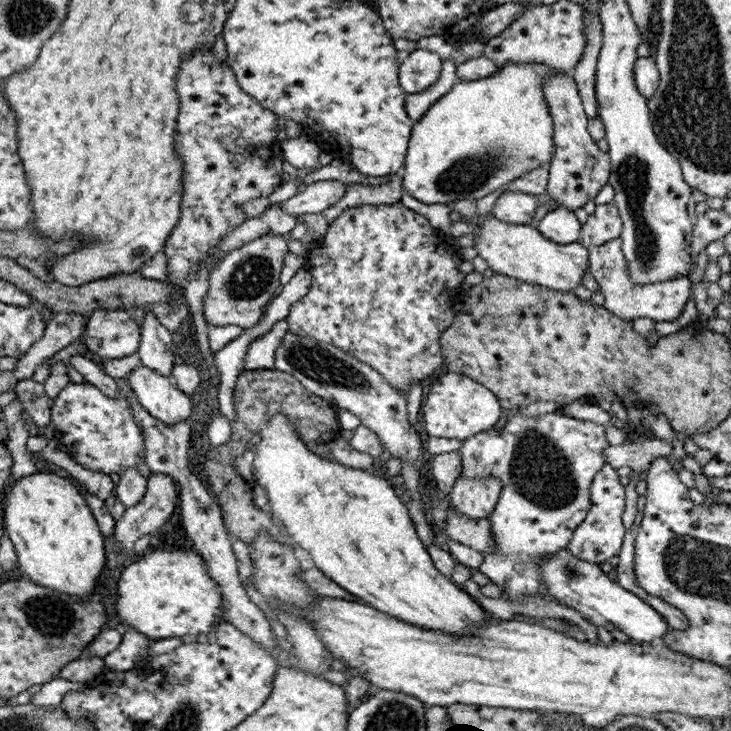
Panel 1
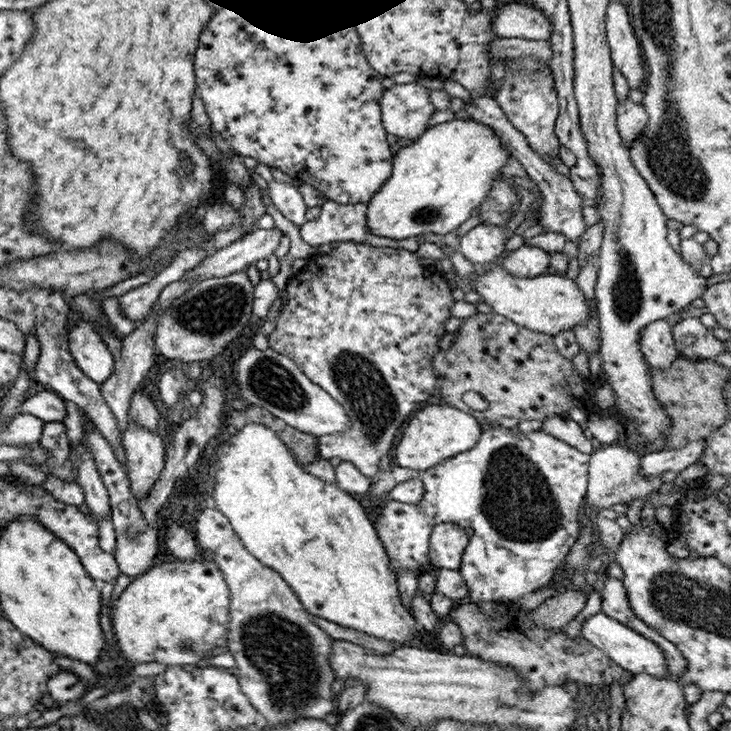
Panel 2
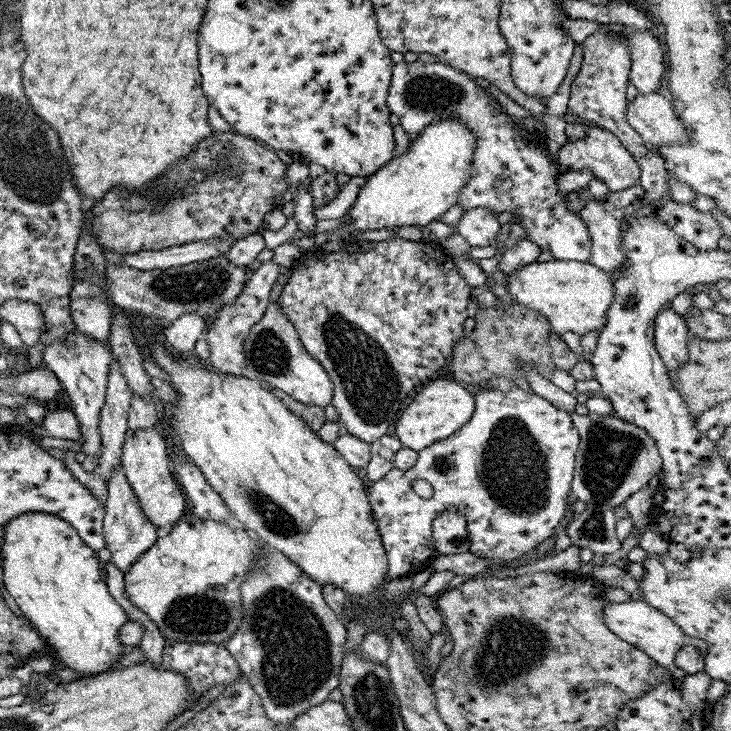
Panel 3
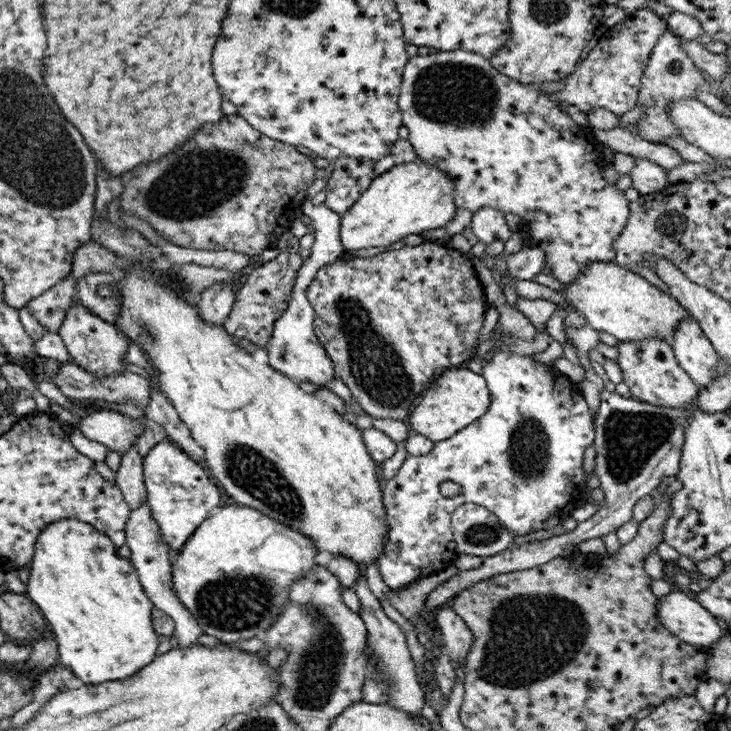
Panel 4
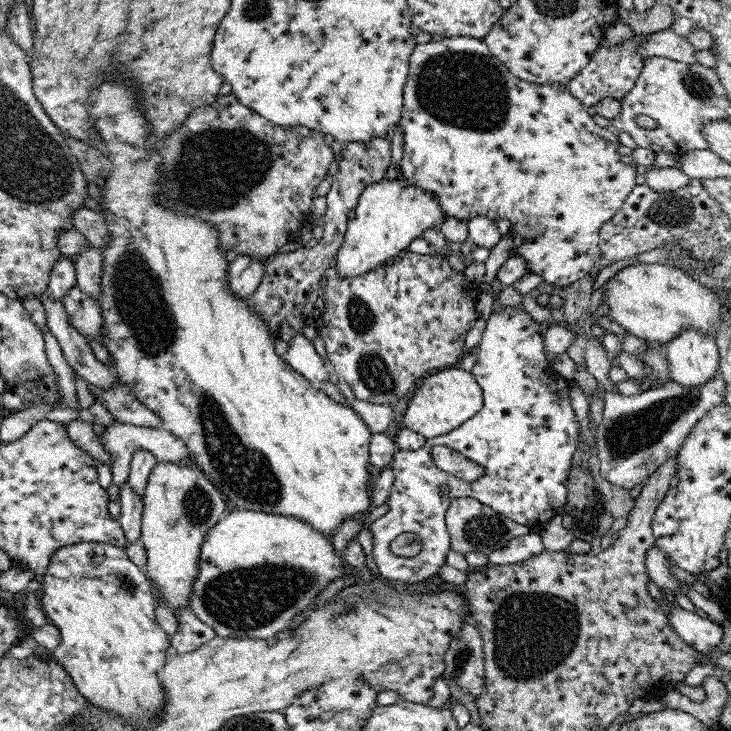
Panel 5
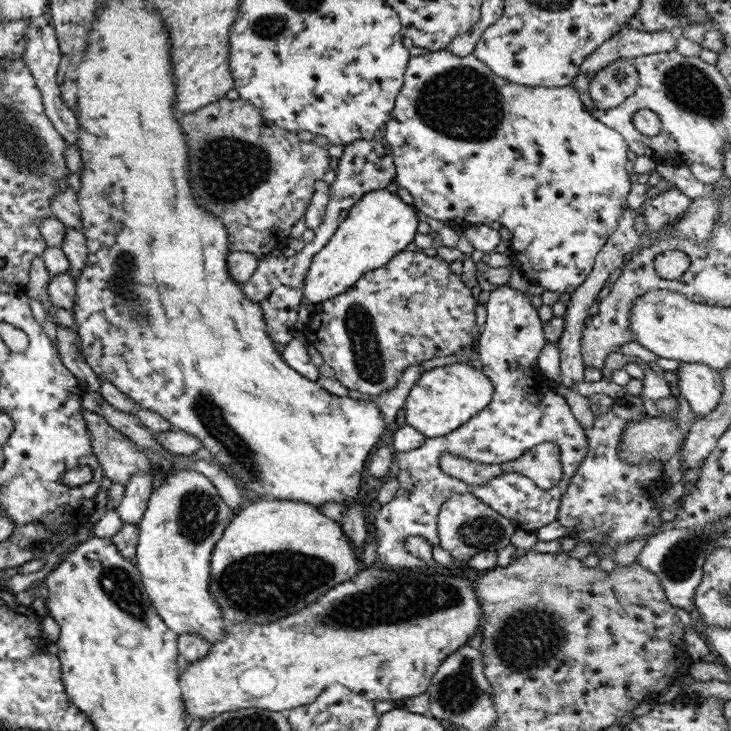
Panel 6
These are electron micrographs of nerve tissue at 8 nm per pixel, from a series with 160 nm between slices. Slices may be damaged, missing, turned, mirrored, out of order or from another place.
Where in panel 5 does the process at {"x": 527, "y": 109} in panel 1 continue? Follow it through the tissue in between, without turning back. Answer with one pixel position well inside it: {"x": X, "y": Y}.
{"x": 385, "y": 218}

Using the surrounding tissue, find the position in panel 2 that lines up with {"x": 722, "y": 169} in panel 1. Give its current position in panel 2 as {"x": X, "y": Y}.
{"x": 700, "y": 199}

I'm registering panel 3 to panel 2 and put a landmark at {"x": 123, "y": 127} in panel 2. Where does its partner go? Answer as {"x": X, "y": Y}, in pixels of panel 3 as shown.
{"x": 130, "y": 100}

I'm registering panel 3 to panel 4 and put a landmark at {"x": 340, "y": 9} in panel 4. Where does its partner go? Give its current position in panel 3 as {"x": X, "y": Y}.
{"x": 326, "y": 15}

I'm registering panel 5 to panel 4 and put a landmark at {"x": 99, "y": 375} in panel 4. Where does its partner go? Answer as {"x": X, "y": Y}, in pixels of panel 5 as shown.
{"x": 101, "y": 379}

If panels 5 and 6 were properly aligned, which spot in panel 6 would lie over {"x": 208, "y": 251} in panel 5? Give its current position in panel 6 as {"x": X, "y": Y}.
{"x": 195, "y": 256}

